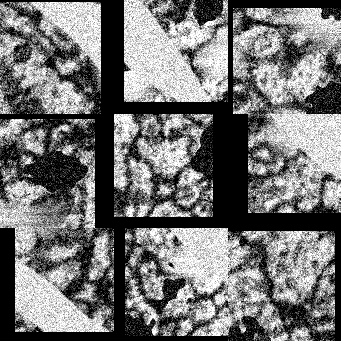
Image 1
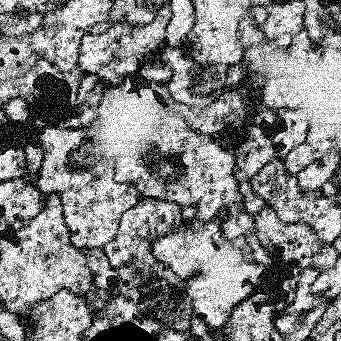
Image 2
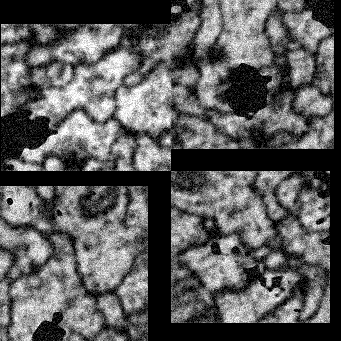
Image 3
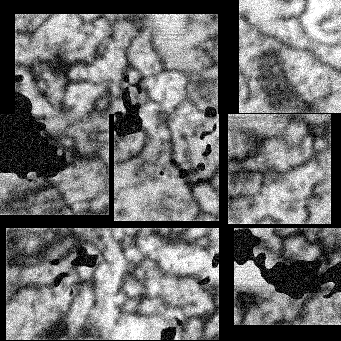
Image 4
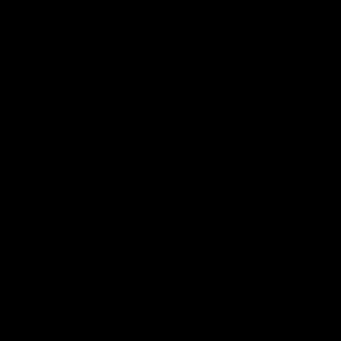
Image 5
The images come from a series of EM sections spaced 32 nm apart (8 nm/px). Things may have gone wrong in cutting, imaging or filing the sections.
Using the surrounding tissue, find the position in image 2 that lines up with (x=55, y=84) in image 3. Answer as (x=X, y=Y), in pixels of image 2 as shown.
(x=22, y=31)

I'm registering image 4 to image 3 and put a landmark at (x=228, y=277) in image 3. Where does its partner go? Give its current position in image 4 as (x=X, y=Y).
(x=89, y=196)

